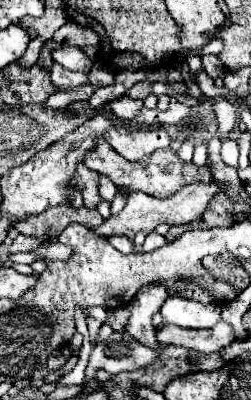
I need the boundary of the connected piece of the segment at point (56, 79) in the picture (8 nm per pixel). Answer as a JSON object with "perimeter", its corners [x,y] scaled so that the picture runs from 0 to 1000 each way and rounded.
{"perimeter":[[[211,160],[211,170],[203,170],[203,205],[235,225],[291,225],[291,220],[323,220],[323,215],[347,210],[347,185],[283,180],[283,175],[251,170],[243,160]]]}

